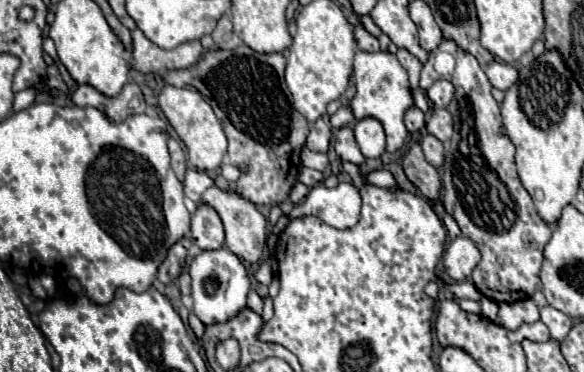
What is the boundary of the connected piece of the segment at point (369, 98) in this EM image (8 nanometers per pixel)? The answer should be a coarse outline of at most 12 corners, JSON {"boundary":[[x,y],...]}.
{"boundary":[[356,51],[354,117],[376,117],[386,151],[406,141],[414,105],[390,53]]}

